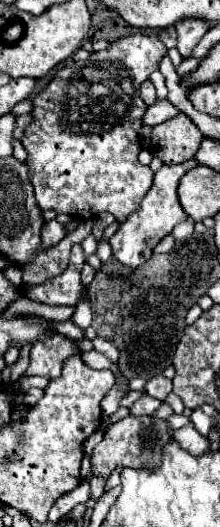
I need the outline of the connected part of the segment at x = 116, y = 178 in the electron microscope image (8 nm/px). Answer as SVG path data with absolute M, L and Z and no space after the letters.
M130 34L118 38L106 50L94 52L88 58L82 80L72 80L70 76L66 78L66 82L78 82L78 86L64 86L64 68L60 68L52 82L32 100L34 120L26 128L22 144L28 152L26 164L30 168L30 182L34 184L36 202L42 210L64 212L76 220L86 220L102 212L110 212L116 220L124 222L132 212L140 208L140 202L152 188L154 180L154 172L138 162L138 152L142 150L138 130L146 112L146 104L140 98L140 84L148 80L154 70L158 70L166 52L168 50L158 36Z

